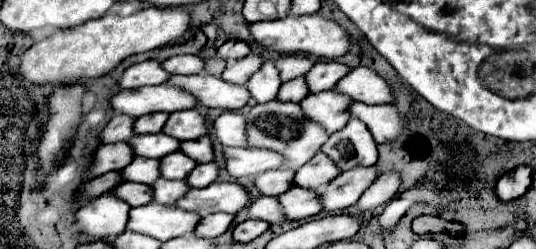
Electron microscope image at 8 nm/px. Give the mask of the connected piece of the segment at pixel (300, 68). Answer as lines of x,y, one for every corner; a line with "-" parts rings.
288,54
288,56
280,56
276,60
276,68
280,70
280,76
284,82
304,76
312,66
314,66
314,62
310,58
306,58
304,54

